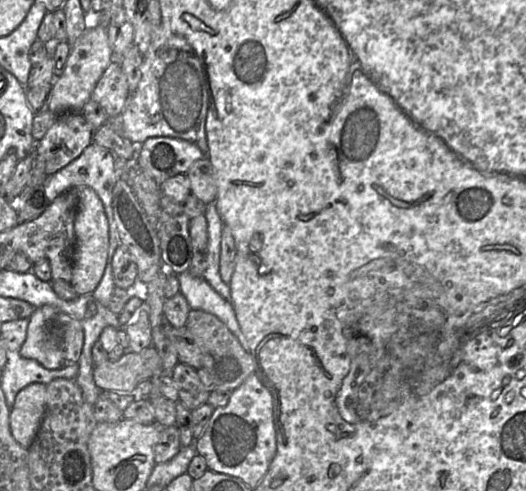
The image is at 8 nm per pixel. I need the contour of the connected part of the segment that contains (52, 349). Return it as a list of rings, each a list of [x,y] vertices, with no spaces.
[[[51,305],[35,308],[29,317],[27,337],[20,355],[37,360],[47,369],[58,369],[65,364],[64,356],[51,332],[50,324],[60,311]]]

